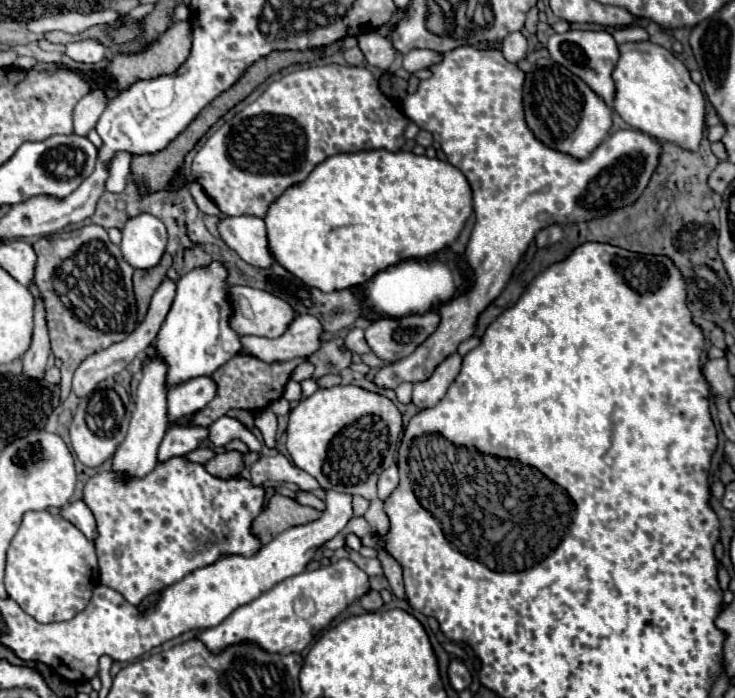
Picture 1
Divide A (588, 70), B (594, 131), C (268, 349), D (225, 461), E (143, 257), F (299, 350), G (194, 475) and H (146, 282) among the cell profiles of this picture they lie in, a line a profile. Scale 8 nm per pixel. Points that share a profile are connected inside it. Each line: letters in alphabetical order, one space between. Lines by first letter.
A
B
C F
D
E
G
H

